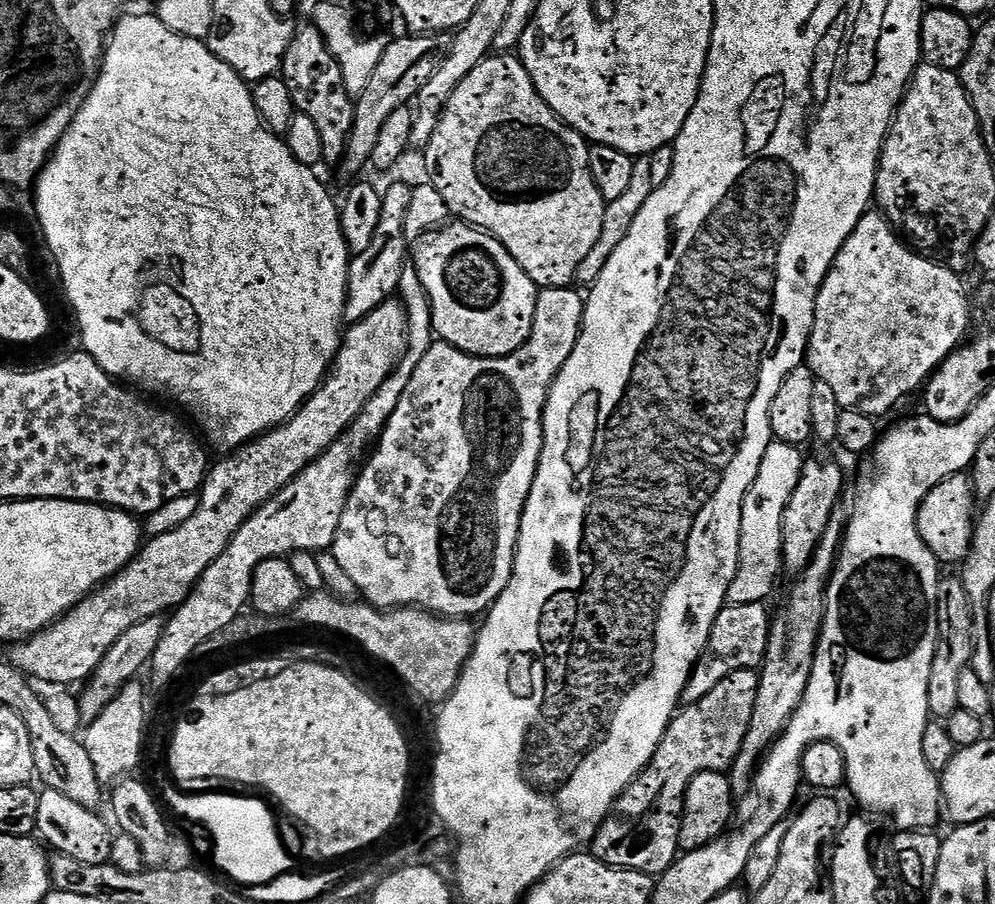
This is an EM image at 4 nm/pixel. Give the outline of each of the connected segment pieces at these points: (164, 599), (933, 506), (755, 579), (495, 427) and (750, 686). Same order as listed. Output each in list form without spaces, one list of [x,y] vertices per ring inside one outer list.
[[[399,299],[387,300],[385,304],[378,306],[378,310],[366,314],[366,318],[351,325],[343,333],[338,354],[332,360],[332,366],[328,369],[328,375],[325,376],[320,389],[291,418],[283,426],[257,436],[235,454],[225,455],[228,456],[225,460],[220,460],[217,464],[215,461],[211,465],[198,493],[198,510],[194,510],[190,519],[166,534],[151,537],[121,572],[105,580],[85,600],[79,600],[74,608],[55,620],[49,628],[43,628],[28,639],[11,645],[10,663],[19,672],[41,685],[44,683],[54,684],[50,686],[72,686],[68,684],[76,684],[79,680],[87,681],[102,662],[102,658],[106,658],[110,646],[114,646],[114,642],[118,642],[118,638],[121,638],[126,630],[155,616],[163,617],[169,610],[175,610],[184,603],[184,599],[192,592],[202,574],[206,574],[206,570],[218,559],[222,550],[226,550],[227,544],[242,524],[272,496],[283,490],[294,478],[298,478],[298,474],[302,474],[306,466],[314,463],[356,421],[366,402],[370,402],[370,398],[378,394],[378,386],[382,386],[382,382],[386,382],[386,378],[390,378],[390,374],[400,365],[407,348],[408,326],[404,305]]]
[[[961,474],[946,478],[942,482],[938,482],[938,486],[934,486],[934,490],[930,490],[930,494],[926,494],[916,519],[918,534],[922,538],[922,542],[926,542],[928,549],[936,555],[936,559],[940,561],[941,565],[963,565],[972,545],[972,530],[977,512],[976,493],[972,491],[972,482],[967,475]]]
[[[774,442],[762,454],[762,466],[758,466],[756,481],[744,496],[740,530],[740,571],[736,580],[730,582],[728,604],[759,604],[772,592],[776,574],[782,570],[780,546],[782,534],[782,514],[794,486],[798,486],[800,472],[804,468],[805,457],[795,444]]]
[[[575,287],[567,288],[542,288],[536,293],[536,309],[534,310],[534,322],[530,330],[530,338],[521,346],[514,354],[509,356],[472,356],[469,352],[459,352],[452,344],[443,342],[433,343],[430,350],[426,350],[426,358],[422,358],[422,362],[418,362],[418,366],[414,370],[414,374],[410,378],[410,382],[406,382],[406,390],[402,390],[402,399],[398,401],[398,407],[395,408],[394,414],[390,414],[388,425],[384,427],[384,433],[380,435],[378,443],[375,445],[376,453],[372,457],[367,457],[366,463],[359,469],[356,482],[352,486],[352,493],[348,496],[346,502],[346,510],[342,514],[342,522],[338,526],[338,534],[336,540],[331,546],[331,553],[335,560],[342,565],[342,570],[346,570],[348,577],[354,581],[354,586],[358,586],[360,596],[373,608],[381,610],[391,610],[393,608],[418,608],[426,612],[433,613],[441,618],[473,618],[479,617],[481,614],[487,613],[488,609],[496,603],[496,599],[502,594],[502,590],[506,590],[506,586],[512,577],[512,567],[516,561],[516,543],[520,537],[520,523],[522,522],[522,514],[524,507],[528,501],[530,490],[534,486],[534,478],[538,470],[538,462],[542,454],[542,446],[544,445],[544,407],[548,404],[548,392],[552,388],[552,383],[556,380],[556,375],[562,370],[562,366],[566,366],[566,358],[570,358],[570,354],[574,354],[574,346],[580,337],[580,327],[584,321],[584,305],[586,303],[583,295],[579,296],[575,292]]]
[[[757,669],[738,670],[718,681],[710,694],[693,704],[684,704],[677,711],[652,761],[616,799],[616,805],[596,829],[590,845],[591,855],[615,868],[645,872],[653,878],[664,875],[678,859],[680,817],[690,782],[703,772],[727,773],[731,769],[750,730],[759,685]]]

